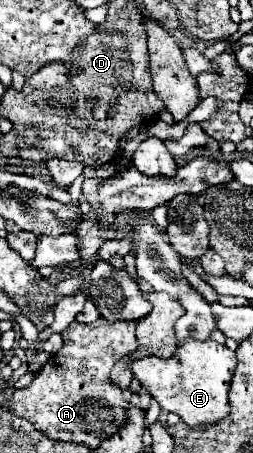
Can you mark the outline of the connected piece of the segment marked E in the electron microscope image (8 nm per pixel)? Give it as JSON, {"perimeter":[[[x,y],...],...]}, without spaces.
{"perimeter":[[[185,340],[181,348],[169,358],[147,356],[139,358],[131,364],[133,376],[145,386],[151,396],[155,396],[161,404],[161,410],[175,412],[181,420],[191,426],[211,426],[229,416],[229,384],[233,378],[233,370],[237,366],[237,356],[227,346],[215,340]]]}

